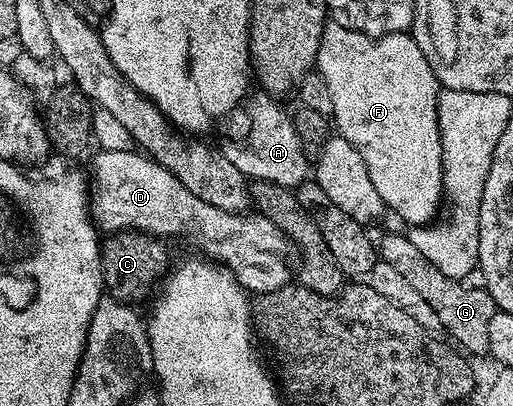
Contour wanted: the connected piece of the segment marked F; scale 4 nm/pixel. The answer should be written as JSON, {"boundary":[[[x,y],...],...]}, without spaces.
{"boundary":[[[329,22],[323,27],[319,49],[317,50],[317,58],[315,59],[315,68],[317,75],[323,79],[325,86],[329,86],[329,98],[333,102],[333,124],[337,127],[338,135],[344,136],[349,143],[357,150],[357,154],[361,154],[361,158],[365,162],[365,166],[369,170],[369,182],[373,182],[373,186],[377,189],[377,194],[381,194],[381,202],[388,209],[391,208],[407,223],[407,226],[422,226],[432,223],[436,219],[437,213],[440,211],[441,201],[444,199],[443,194],[443,147],[441,146],[441,134],[439,133],[439,119],[437,118],[437,102],[441,85],[437,77],[433,74],[433,70],[429,66],[429,62],[425,62],[425,54],[421,54],[421,46],[417,46],[415,37],[407,32],[394,32],[393,34],[385,34],[384,36],[366,36],[357,30],[349,30],[340,24]]]}

